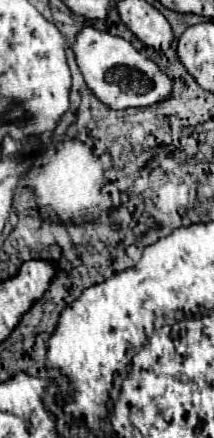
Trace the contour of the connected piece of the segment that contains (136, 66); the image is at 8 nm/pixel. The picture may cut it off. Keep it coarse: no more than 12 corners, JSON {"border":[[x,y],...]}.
{"border":[[85,26],[73,52],[113,110],[153,106],[171,80],[131,42]]}

